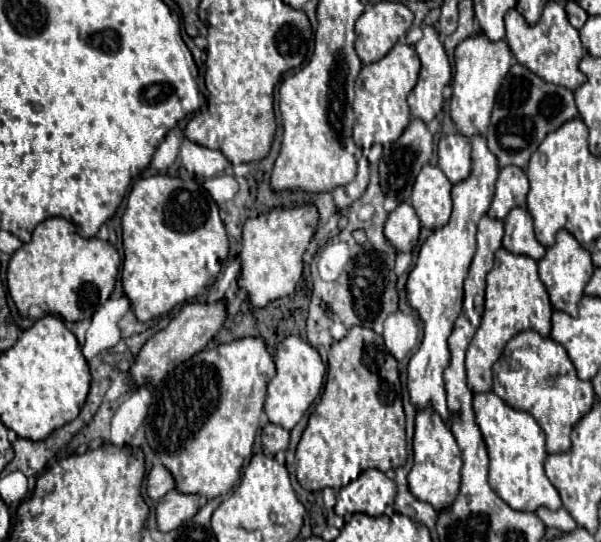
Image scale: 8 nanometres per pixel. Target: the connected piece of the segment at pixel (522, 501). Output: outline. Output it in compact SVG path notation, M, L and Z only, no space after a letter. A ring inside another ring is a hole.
M495 392L475 394L473 410L489 450L489 484L497 492L497 496L515 510L535 512L539 506L557 510L561 506L561 498L543 470L547 456L545 432L541 430L537 420L529 412L509 406Z

